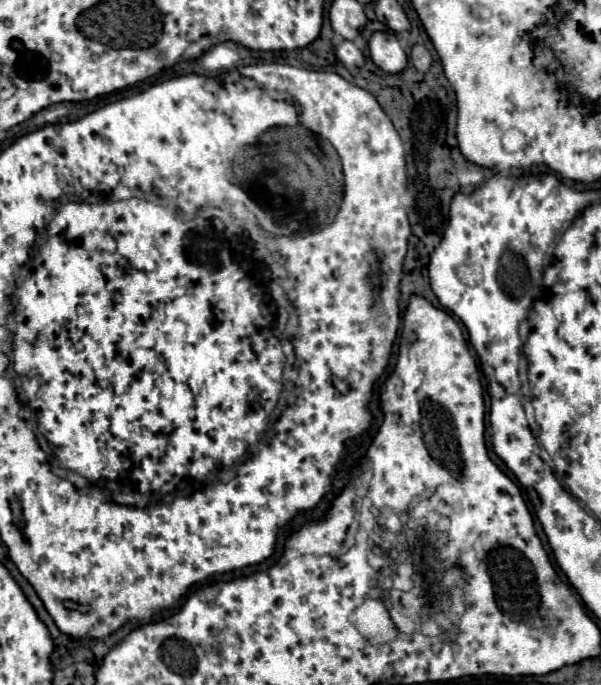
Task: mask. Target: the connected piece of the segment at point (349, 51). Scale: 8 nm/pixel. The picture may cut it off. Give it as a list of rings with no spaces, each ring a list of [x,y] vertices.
[[[343,40],[339,46],[335,44],[335,56],[345,64],[345,66],[363,66],[365,62],[365,56],[363,52],[349,40]]]

